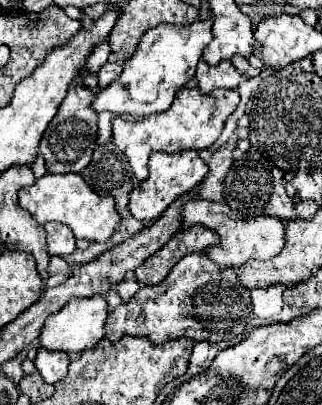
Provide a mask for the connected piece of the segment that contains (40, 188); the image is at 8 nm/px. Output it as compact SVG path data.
M45 174L43 178L37 178L33 186L19 190L19 206L27 210L39 224L61 222L67 224L77 234L77 238L95 242L109 240L121 222L121 216L115 210L115 200L97 196L85 184L81 174Z

